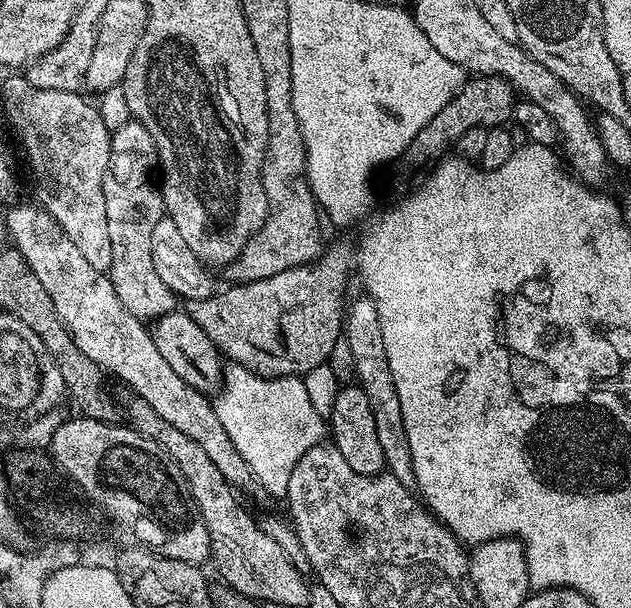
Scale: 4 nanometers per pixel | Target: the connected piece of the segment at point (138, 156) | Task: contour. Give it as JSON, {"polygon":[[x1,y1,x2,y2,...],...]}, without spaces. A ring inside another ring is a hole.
{"polygon":[[131,117,124,125,111,130,108,169,104,169,104,213,108,213,108,241,112,244,112,265,108,274,116,289,116,297,120,297,124,309,128,309,128,313,143,321,156,320,161,315,175,310,180,303,179,297,164,285,152,265,152,233,156,223,164,216,162,193,156,182,157,167,156,141,152,141,152,133,148,133,144,125,140,125]]}

